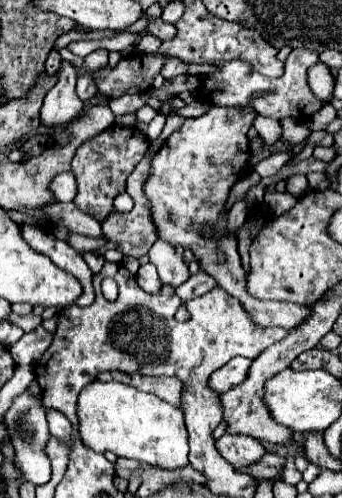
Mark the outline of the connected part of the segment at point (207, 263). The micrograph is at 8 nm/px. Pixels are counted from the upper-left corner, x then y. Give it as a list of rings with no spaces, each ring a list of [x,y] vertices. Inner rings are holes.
[[[211,106],[207,114],[187,118],[181,130],[173,132],[153,158],[143,192],[149,204],[153,200],[153,224],[157,226],[157,236],[161,240],[171,246],[191,248],[201,270],[213,276],[227,294],[235,296],[241,306],[245,306],[255,326],[281,326],[291,330],[309,316],[309,308],[293,302],[253,298],[247,292],[247,272],[237,252],[237,234],[227,232],[227,198],[231,188],[249,170],[251,150],[247,130],[251,128],[255,116],[253,108]]]

